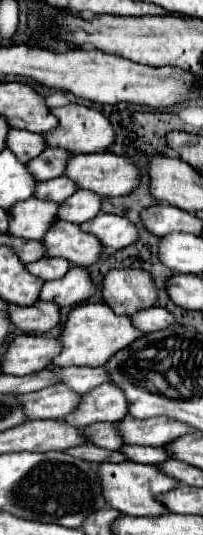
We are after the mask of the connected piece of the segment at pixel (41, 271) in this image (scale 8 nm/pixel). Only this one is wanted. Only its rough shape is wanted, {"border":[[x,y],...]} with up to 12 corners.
{"border":[[44,257],[26,269],[42,281],[64,277],[70,263]]}

